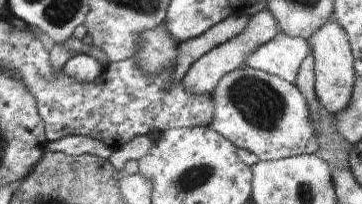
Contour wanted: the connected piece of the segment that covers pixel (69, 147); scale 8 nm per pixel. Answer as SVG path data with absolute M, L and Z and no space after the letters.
M76 134L62 136L61 139L53 142L47 141L44 149L42 147L42 157L45 155L45 152L58 152L67 156L88 154L103 160L109 160L112 151L113 149L104 142Z

